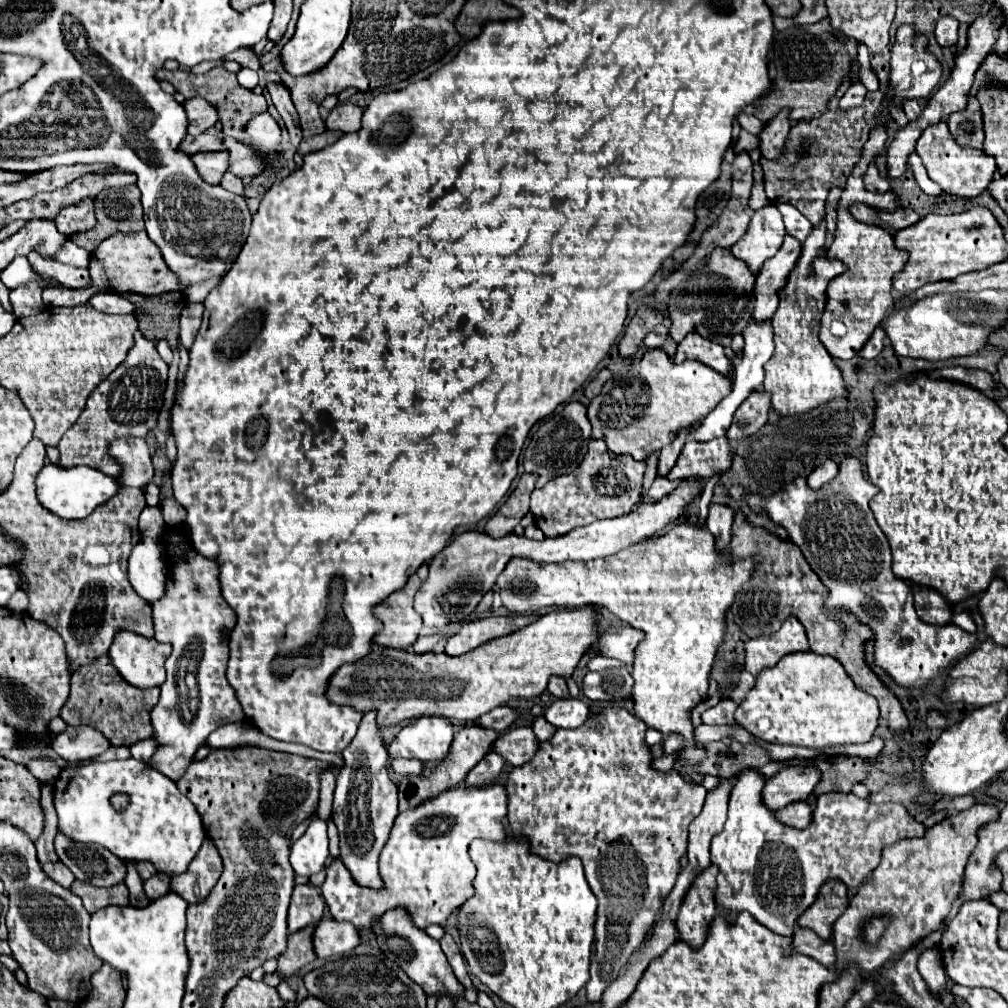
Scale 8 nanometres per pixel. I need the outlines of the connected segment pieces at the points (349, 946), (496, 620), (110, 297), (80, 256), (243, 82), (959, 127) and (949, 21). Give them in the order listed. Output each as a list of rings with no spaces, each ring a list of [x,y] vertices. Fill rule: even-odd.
[[[322,920],[314,930],[314,952],[320,960],[330,956],[346,956],[358,944],[360,936],[358,930],[350,922],[336,922],[336,920]]]
[[[488,616],[488,618],[476,618],[460,628],[458,634],[454,634],[446,642],[446,654],[460,656],[468,650],[480,646],[482,642],[488,642],[492,638],[500,638],[506,634],[512,634],[520,630],[520,616]]]
[[[106,292],[106,294],[94,294],[90,296],[88,304],[100,312],[108,312],[108,314],[126,314],[126,312],[134,312],[134,304],[130,304],[126,298]]]
[[[68,240],[68,242],[64,244],[64,248],[58,252],[56,260],[62,262],[62,264],[76,266],[76,268],[88,268],[88,264],[90,264],[90,254],[88,254],[88,250],[82,250],[82,248],[78,248],[72,240]]]
[[[240,68],[240,72],[238,72],[238,82],[240,82],[240,85],[244,88],[252,90],[258,85],[258,74],[254,72],[254,70],[250,70],[250,68]]]
[[[962,110],[958,114],[950,114],[946,120],[950,134],[960,146],[972,146],[972,148],[982,148],[984,142],[984,132],[982,132],[982,114],[980,112],[970,112]]]
[[[944,16],[936,24],[936,40],[940,46],[950,48],[958,42],[958,20],[952,16]]]

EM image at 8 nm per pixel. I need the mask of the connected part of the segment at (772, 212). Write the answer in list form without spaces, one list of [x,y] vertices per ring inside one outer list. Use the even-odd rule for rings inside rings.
[[[774,204],[764,206],[752,214],[752,222],[748,232],[738,240],[730,252],[744,260],[752,272],[758,272],[764,260],[778,252],[778,246],[784,242],[784,222],[782,214],[776,210]]]

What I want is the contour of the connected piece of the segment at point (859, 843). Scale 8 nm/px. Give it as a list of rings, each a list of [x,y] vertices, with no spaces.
[[[744,768],[740,774],[736,774],[736,784],[730,794],[730,808],[728,808],[728,820],[724,824],[724,830],[712,838],[712,862],[720,868],[718,872],[718,886],[716,886],[716,902],[720,906],[720,912],[728,912],[734,920],[738,912],[748,910],[758,922],[762,922],[766,928],[770,928],[776,934],[792,936],[796,928],[798,916],[816,900],[818,888],[828,878],[842,880],[848,888],[858,888],[878,866],[882,850],[886,844],[894,844],[902,838],[920,838],[924,836],[926,828],[922,822],[918,822],[902,804],[872,804],[864,798],[858,798],[854,794],[842,794],[842,792],[830,792],[817,798],[817,806],[813,811],[813,821],[808,828],[796,830],[792,826],[786,826],[774,818],[772,810],[766,810],[762,806],[762,786],[766,778],[756,768]]]

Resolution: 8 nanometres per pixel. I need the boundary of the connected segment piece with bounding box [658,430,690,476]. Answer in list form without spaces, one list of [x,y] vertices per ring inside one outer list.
[[[682,430],[672,444],[668,444],[668,446],[664,446],[660,450],[660,456],[658,456],[658,476],[666,476],[668,470],[672,470],[672,466],[674,466],[674,462],[678,458],[678,454],[680,454],[686,438],[688,438],[688,434],[690,434],[690,430]]]

